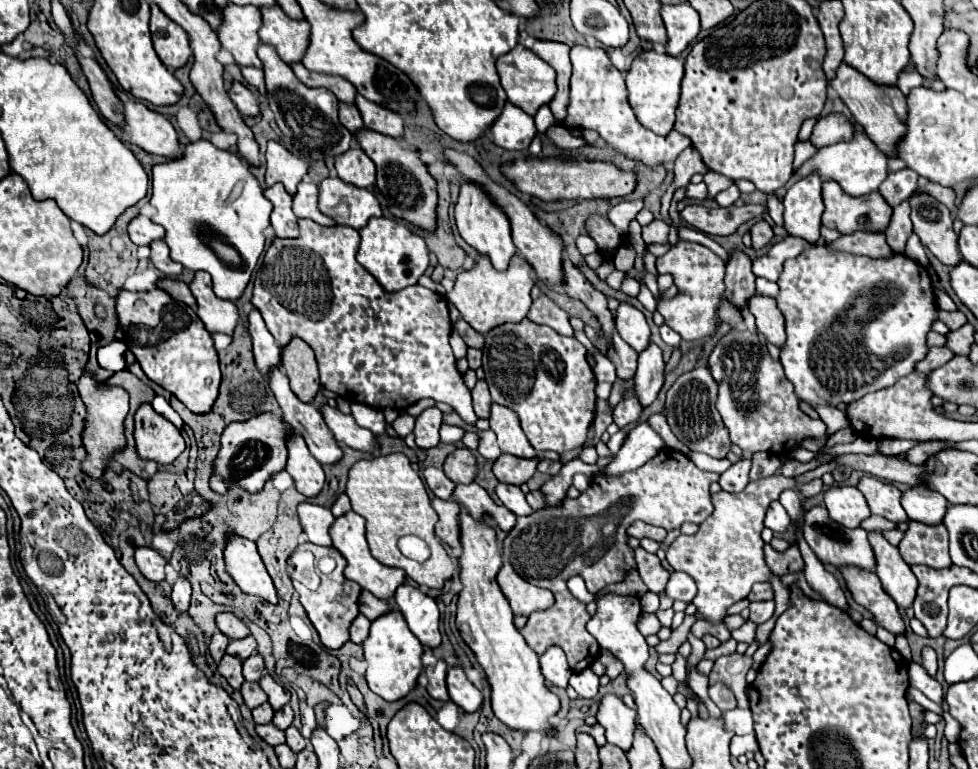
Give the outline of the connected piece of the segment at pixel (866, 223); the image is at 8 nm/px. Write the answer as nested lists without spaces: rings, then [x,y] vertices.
[[[826,180],[822,184],[822,198],[826,206],[822,224],[836,228],[842,234],[852,234],[856,230],[884,232],[892,216],[892,208],[886,204],[878,190],[854,198],[848,196],[838,182]]]

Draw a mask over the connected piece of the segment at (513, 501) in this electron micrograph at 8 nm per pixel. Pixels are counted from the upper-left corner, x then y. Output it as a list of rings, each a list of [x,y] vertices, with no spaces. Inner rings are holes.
[[[498,484],[496,486],[496,494],[500,498],[500,502],[516,516],[530,516],[534,510],[530,508],[530,504],[526,502],[524,492],[518,486],[510,486],[510,484]]]

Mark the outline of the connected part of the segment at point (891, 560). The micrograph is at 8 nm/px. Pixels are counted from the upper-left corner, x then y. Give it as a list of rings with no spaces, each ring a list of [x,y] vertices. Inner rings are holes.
[[[868,532],[868,540],[876,554],[876,576],[882,588],[900,608],[912,606],[912,598],[916,598],[916,576],[900,556],[898,546],[892,546],[882,532]]]

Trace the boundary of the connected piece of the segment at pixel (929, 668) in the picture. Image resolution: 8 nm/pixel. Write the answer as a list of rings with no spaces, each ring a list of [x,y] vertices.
[[[922,648],[922,668],[934,676],[936,674],[936,652],[932,648]]]

